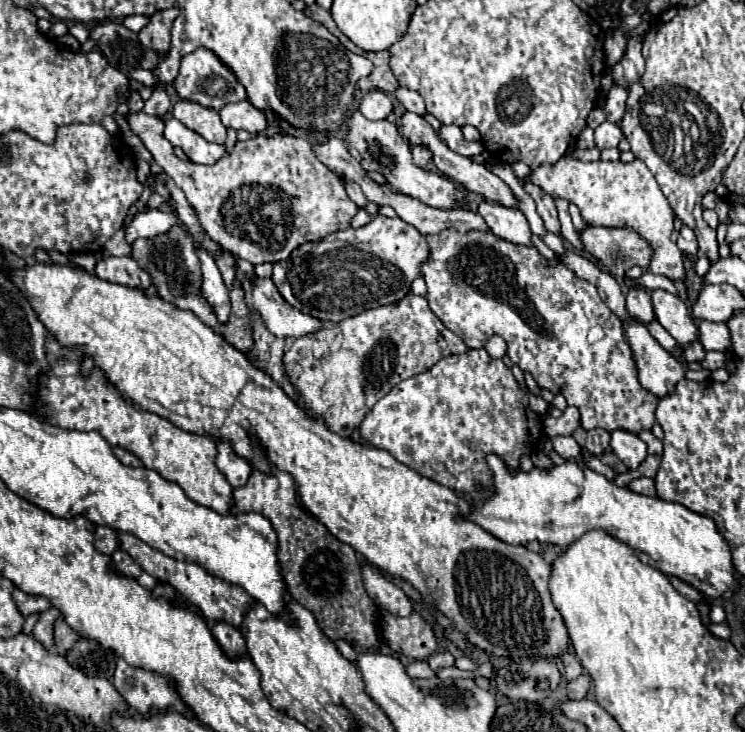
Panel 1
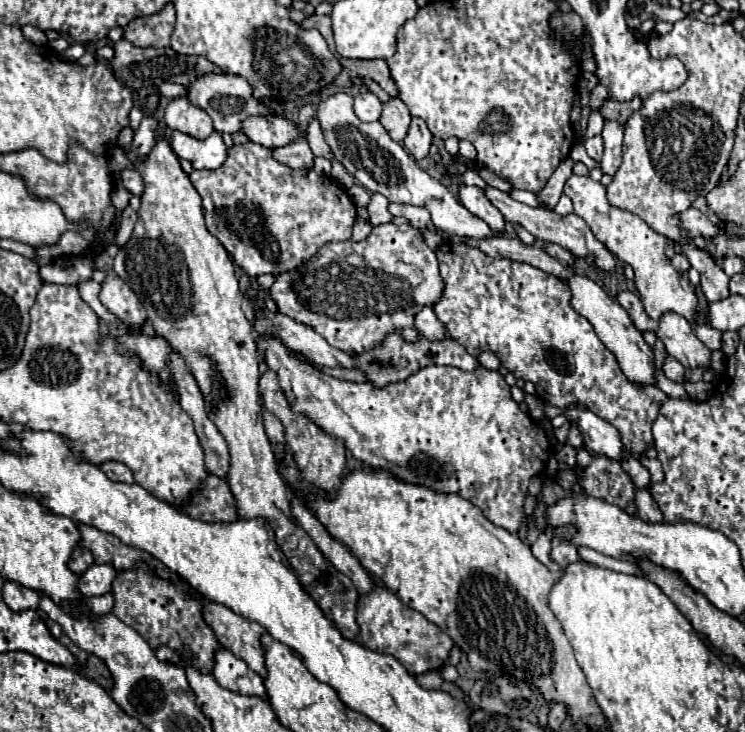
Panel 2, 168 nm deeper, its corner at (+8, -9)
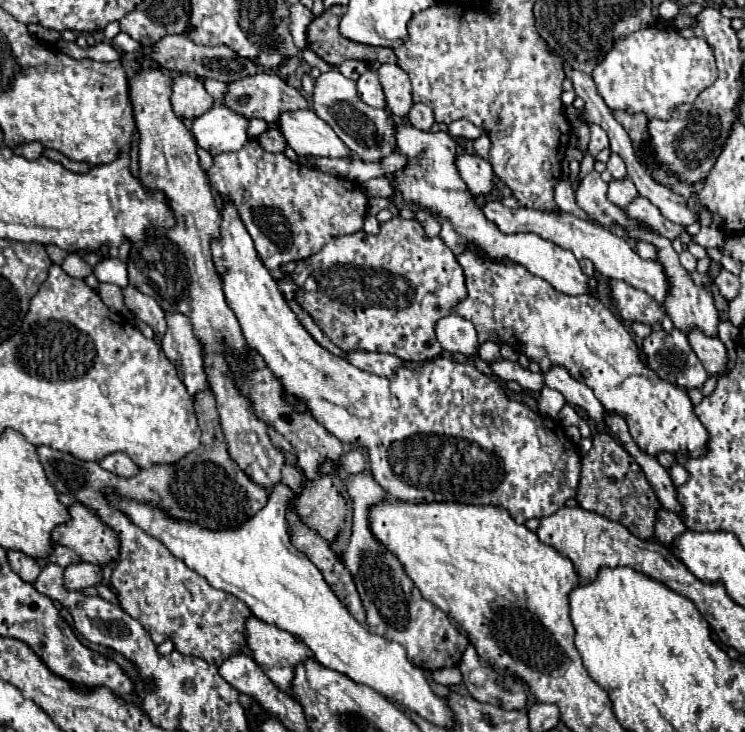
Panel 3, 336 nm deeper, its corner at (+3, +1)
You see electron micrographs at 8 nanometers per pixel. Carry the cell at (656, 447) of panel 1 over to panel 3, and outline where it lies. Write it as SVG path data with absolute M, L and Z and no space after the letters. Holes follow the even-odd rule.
M681 464L673 466L673 468L669 470L669 474L671 474L671 478L673 478L675 486L683 486L683 484L689 480L689 472L687 472L687 470L685 470Z

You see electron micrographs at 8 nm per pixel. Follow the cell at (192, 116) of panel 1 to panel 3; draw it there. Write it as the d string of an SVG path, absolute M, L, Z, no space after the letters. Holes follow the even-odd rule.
M179 74L173 78L173 96L171 106L179 118L193 120L205 114L215 104L213 96L205 90L199 78L189 74Z

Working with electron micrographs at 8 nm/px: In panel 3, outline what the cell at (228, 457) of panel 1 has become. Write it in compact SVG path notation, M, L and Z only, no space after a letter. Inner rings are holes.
M165 312L167 334L163 336L163 352L177 366L179 378L195 396L207 388L207 376L203 370L203 350L193 334L191 320L179 312Z

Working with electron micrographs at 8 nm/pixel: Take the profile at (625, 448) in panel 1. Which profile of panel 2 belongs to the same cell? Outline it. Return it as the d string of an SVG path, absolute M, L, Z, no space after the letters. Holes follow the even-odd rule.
M570 406L566 408L566 418L574 420L584 436L584 448L590 450L592 454L604 454L610 460L620 462L624 454L622 438L614 426L592 414L590 410Z

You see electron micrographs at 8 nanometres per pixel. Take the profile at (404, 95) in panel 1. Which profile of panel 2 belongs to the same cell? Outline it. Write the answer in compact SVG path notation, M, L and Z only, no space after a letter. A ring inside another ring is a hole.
M412 118L410 132L408 132L406 140L404 140L406 150L408 150L416 160L422 160L422 158L428 156L430 144L432 144L432 134L430 134L426 122L420 120L420 118Z

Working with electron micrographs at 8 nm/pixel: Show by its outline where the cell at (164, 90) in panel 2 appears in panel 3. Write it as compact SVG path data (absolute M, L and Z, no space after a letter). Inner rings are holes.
M203 80L205 90L215 98L215 102L221 102L225 92L227 92L227 84L225 82L217 82L217 80Z

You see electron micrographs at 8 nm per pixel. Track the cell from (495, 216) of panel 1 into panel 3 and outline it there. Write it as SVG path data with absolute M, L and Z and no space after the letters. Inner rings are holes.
M459 154L457 168L471 194L487 196L493 192L493 168L489 160L477 154Z

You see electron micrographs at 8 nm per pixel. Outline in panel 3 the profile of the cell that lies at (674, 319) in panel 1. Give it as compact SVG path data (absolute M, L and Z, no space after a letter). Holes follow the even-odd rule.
M693 330L687 338L689 338L689 344L695 350L697 358L703 362L703 366L707 368L707 372L711 376L725 374L727 364L729 364L729 356L727 356L725 344L719 338L709 338L699 330Z

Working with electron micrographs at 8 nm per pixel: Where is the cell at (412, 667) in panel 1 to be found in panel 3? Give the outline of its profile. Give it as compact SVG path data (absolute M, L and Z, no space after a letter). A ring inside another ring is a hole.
M441 668L441 670L435 670L433 674L433 680L439 682L439 684L445 684L445 686L453 686L453 684L461 684L461 672L459 668Z

